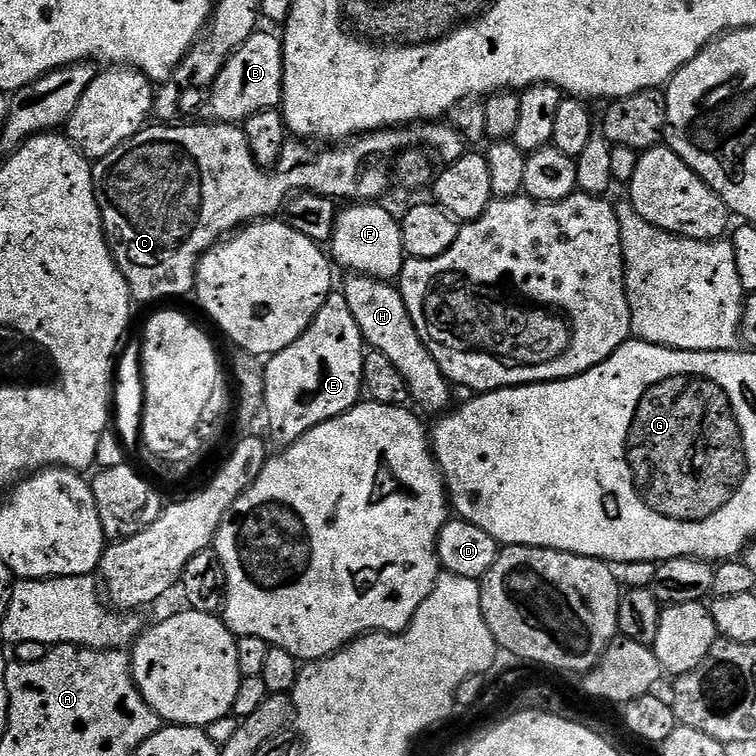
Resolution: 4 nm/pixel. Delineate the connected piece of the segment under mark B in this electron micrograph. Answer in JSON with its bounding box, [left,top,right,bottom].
[207,30,284,125]

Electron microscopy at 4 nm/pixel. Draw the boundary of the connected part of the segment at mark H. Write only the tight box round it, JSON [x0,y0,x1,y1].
[342,274,453,414]

